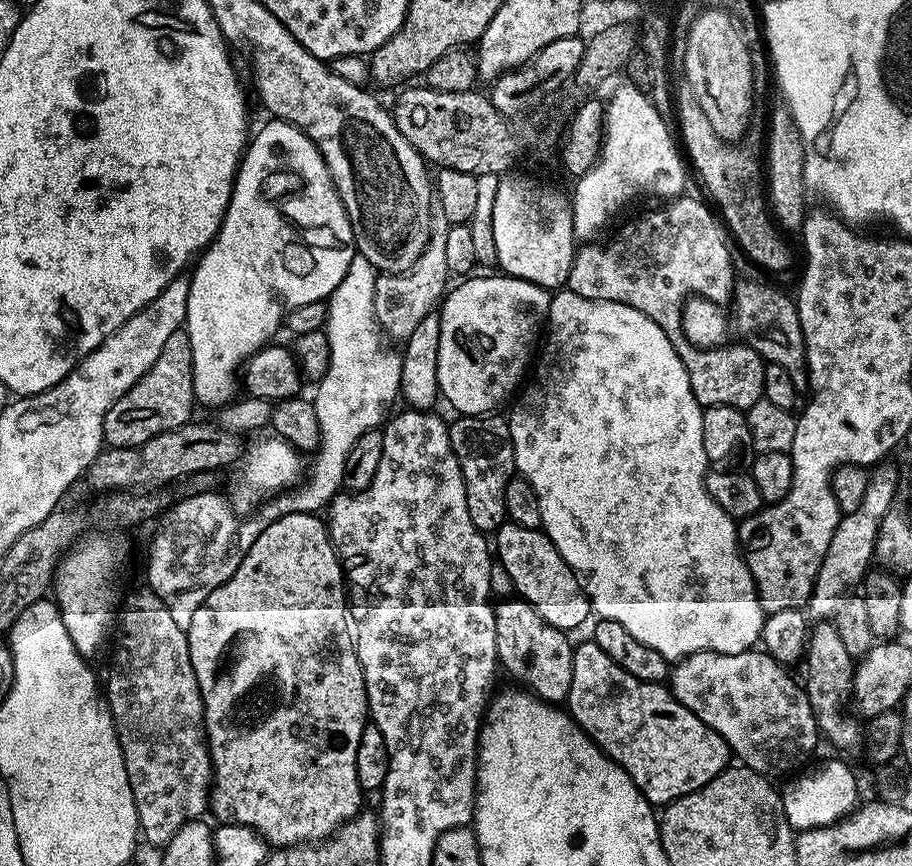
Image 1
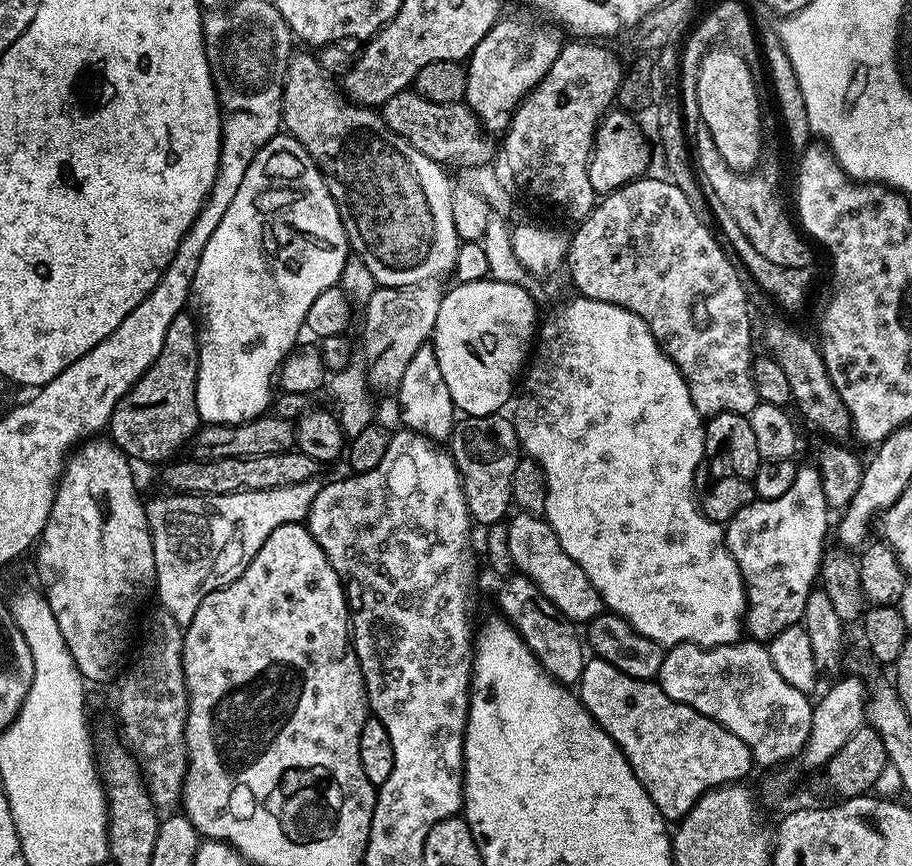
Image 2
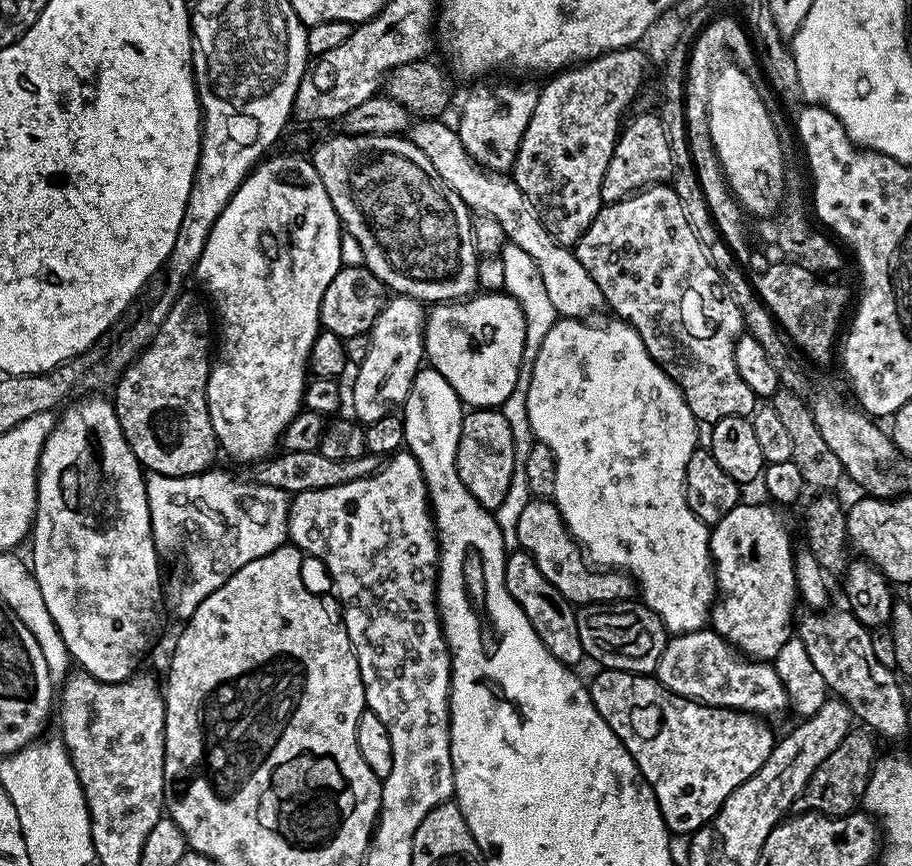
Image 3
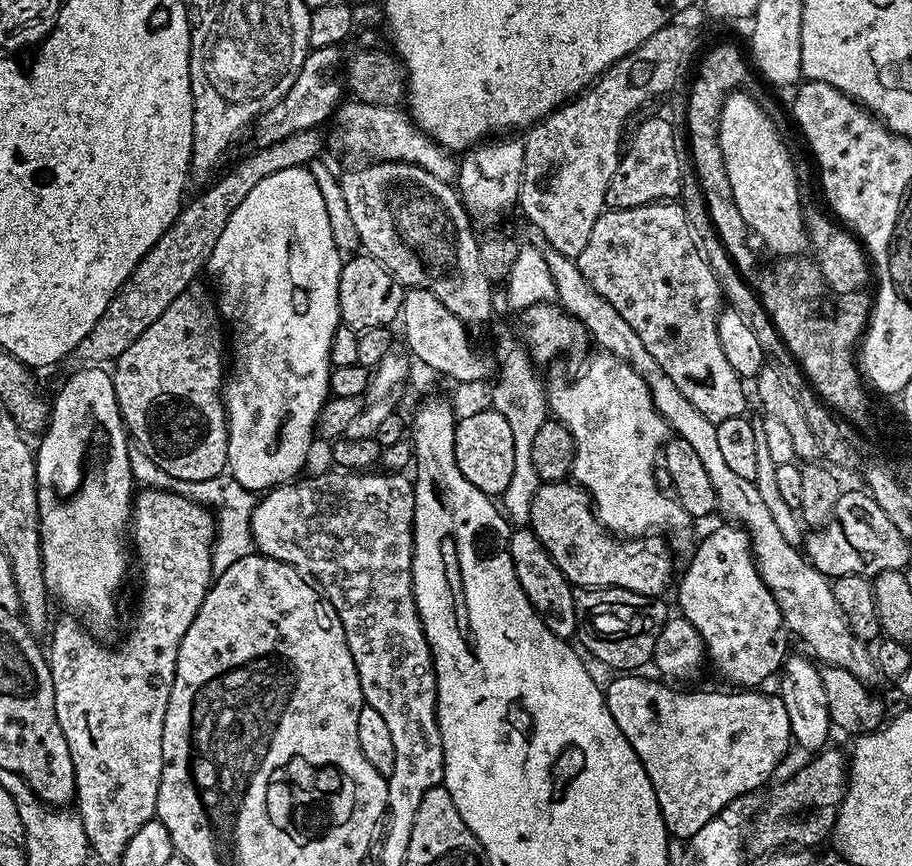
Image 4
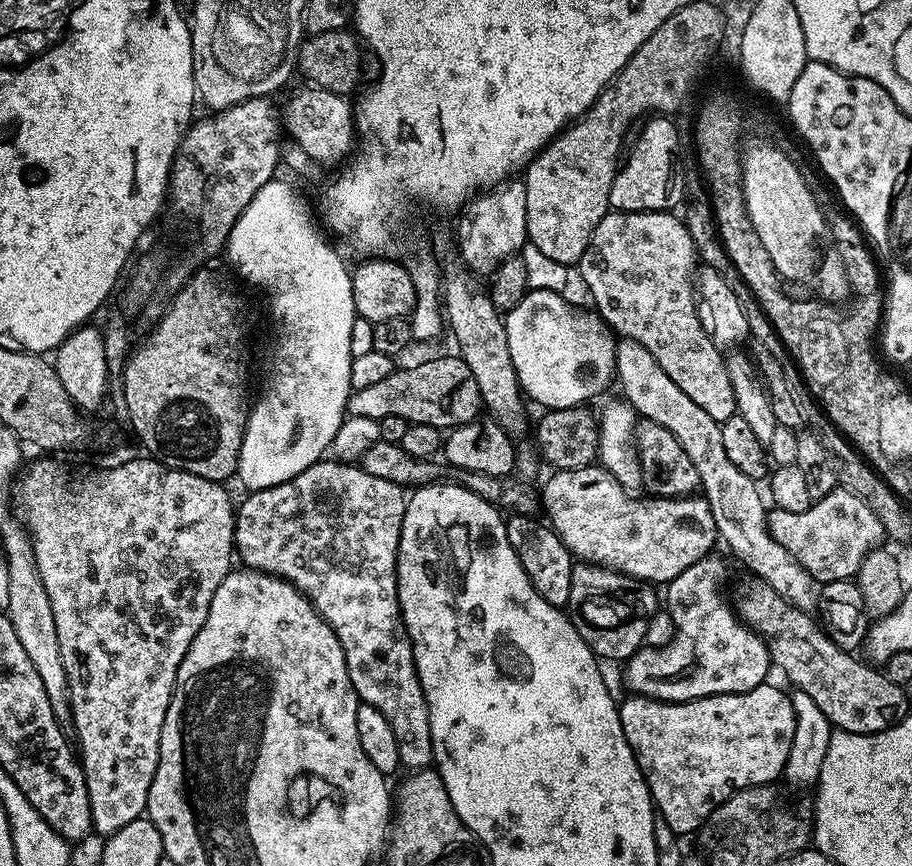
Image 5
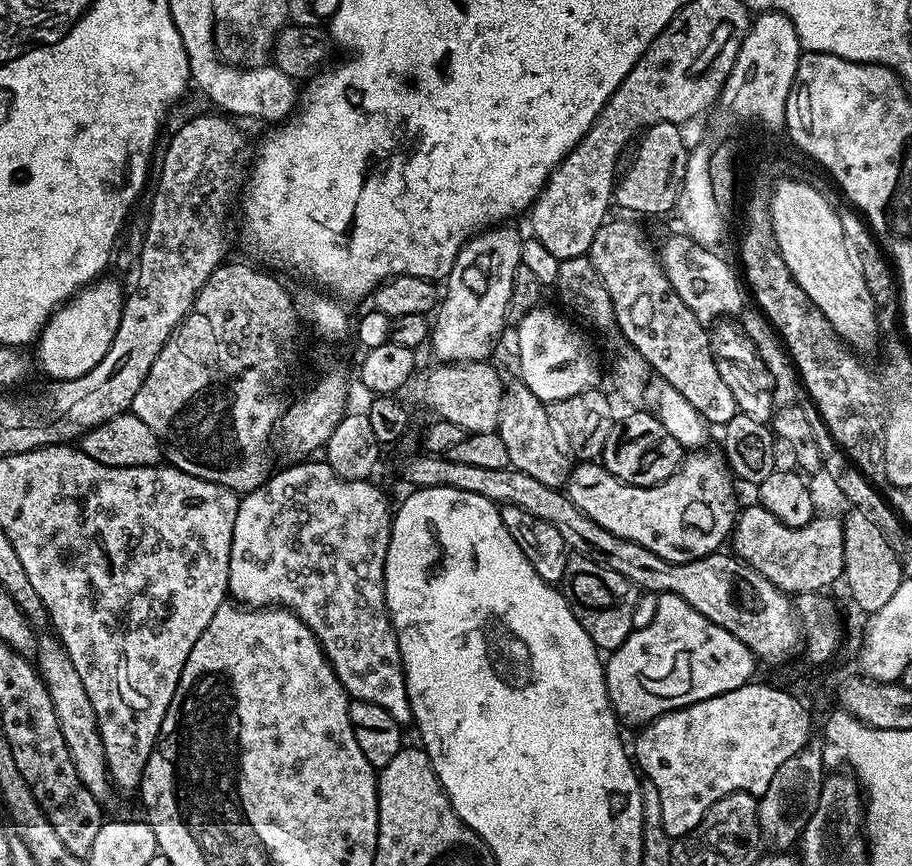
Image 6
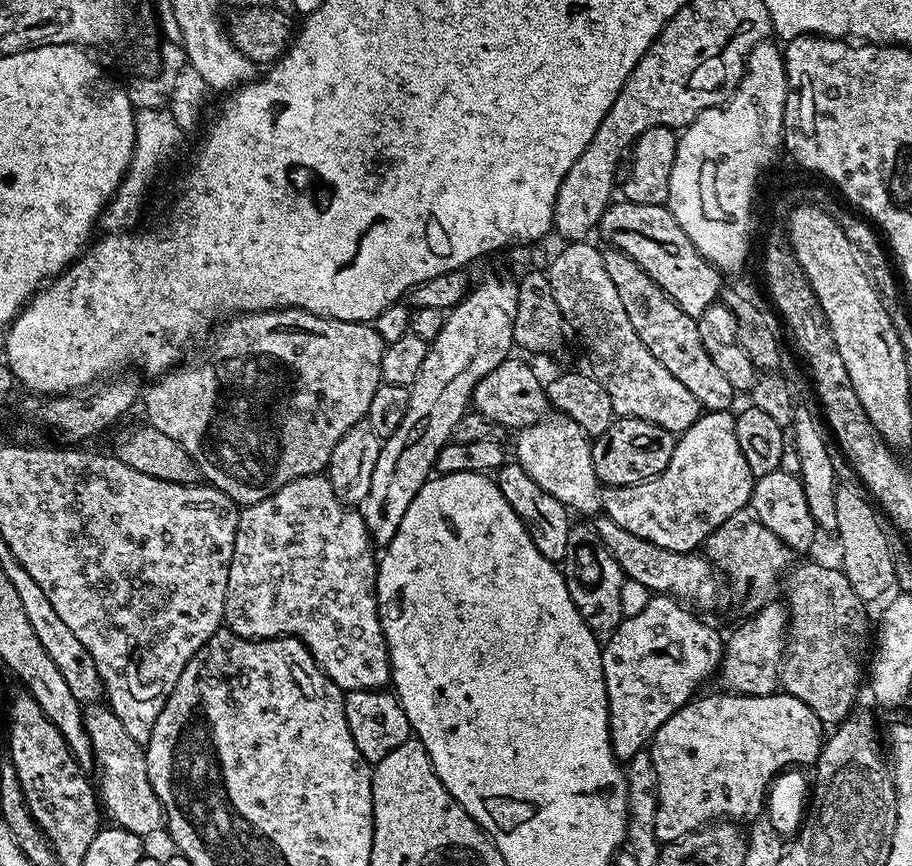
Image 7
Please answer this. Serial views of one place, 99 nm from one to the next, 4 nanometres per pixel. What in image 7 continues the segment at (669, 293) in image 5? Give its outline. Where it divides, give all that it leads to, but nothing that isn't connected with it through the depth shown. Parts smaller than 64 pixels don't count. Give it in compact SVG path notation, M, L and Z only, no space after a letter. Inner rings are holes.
M615 250L604 252L604 261L606 262L606 274L610 274L614 287L618 289L618 298L622 298L622 306L626 306L626 315L630 318L630 326L642 338L646 350L698 398L701 409L709 412L726 412L733 406L732 396L734 389L730 382L714 366L714 358L706 354L706 346L702 346L702 338L698 334L698 326L693 317L687 316L674 301L668 297L665 292L626 254Z

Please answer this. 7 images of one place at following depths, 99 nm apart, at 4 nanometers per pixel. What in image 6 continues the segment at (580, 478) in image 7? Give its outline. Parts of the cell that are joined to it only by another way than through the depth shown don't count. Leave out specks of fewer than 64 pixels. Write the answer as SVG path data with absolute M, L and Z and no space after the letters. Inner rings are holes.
M520 378L509 379L505 383L498 431L502 442L506 442L506 454L511 467L517 468L522 474L530 474L530 478L551 488L563 489L567 485L568 475L574 467L573 461L558 439L546 404L535 397Z

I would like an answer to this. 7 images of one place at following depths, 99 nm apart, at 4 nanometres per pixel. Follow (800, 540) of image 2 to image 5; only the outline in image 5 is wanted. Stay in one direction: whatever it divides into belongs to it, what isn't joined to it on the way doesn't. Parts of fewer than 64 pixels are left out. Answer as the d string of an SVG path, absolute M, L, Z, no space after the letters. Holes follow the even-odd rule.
M709 554L703 560L694 562L694 566L690 566L686 570L682 570L682 574L678 574L678 578L674 578L666 586L668 592L668 604L666 604L666 611L670 614L670 618L674 624L675 634L672 635L672 640L661 648L643 647L639 652L631 656L623 665L624 680L628 683L627 691L638 696L649 696L655 700L673 700L674 702L682 702L683 700L697 700L703 696L725 696L726 694L734 694L735 692L749 692L754 690L760 684L765 683L769 679L768 668L770 669L770 657L768 655L768 648L764 644L763 638L756 633L753 628L749 628L747 624L738 619L737 613L730 605L724 601L724 596L720 593L720 587L724 584L724 564L716 557L716 554Z

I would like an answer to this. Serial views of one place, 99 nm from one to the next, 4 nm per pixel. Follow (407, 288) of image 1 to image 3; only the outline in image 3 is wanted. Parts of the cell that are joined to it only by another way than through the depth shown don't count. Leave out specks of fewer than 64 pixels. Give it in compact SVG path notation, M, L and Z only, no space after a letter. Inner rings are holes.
M393 295L385 299L384 309L378 314L372 331L367 333L370 350L366 350L366 358L355 369L356 377L350 388L351 415L361 425L378 422L378 418L386 418L395 408L403 405L410 394L410 386L425 363L424 355L424 322L426 308L413 296Z

